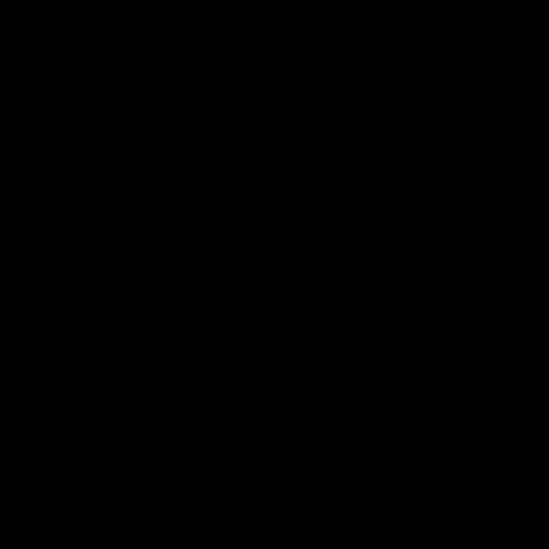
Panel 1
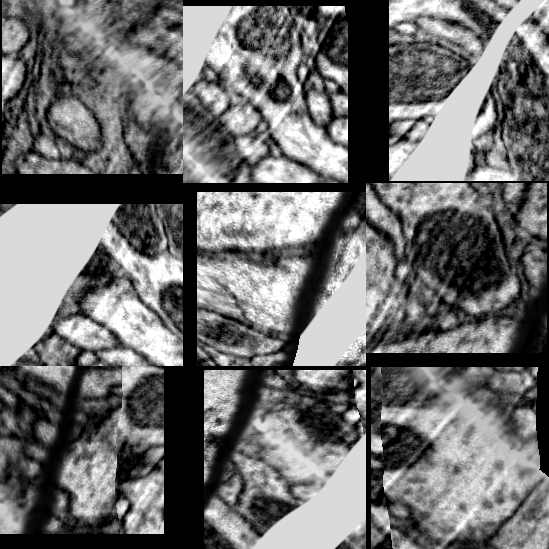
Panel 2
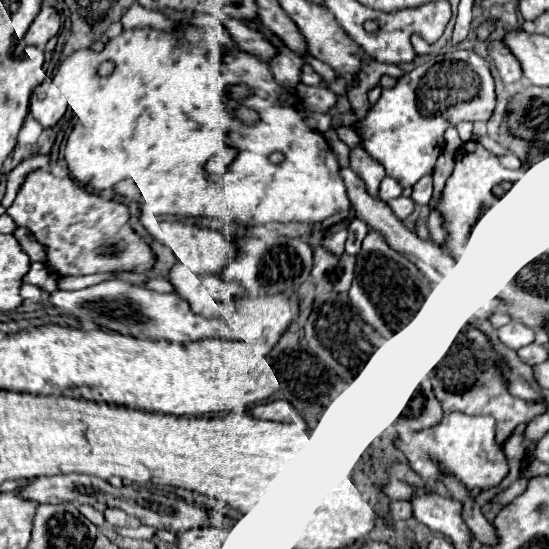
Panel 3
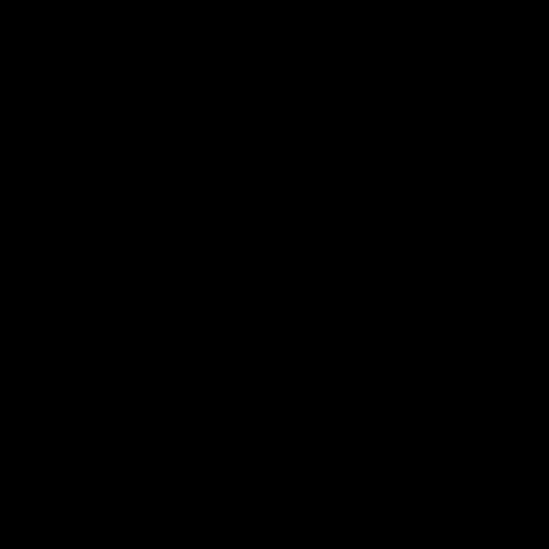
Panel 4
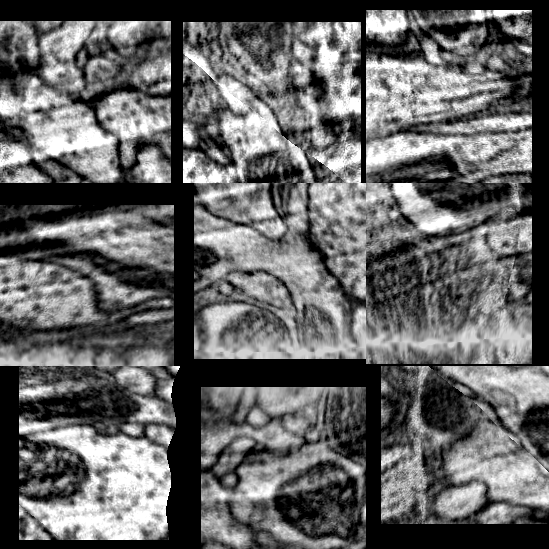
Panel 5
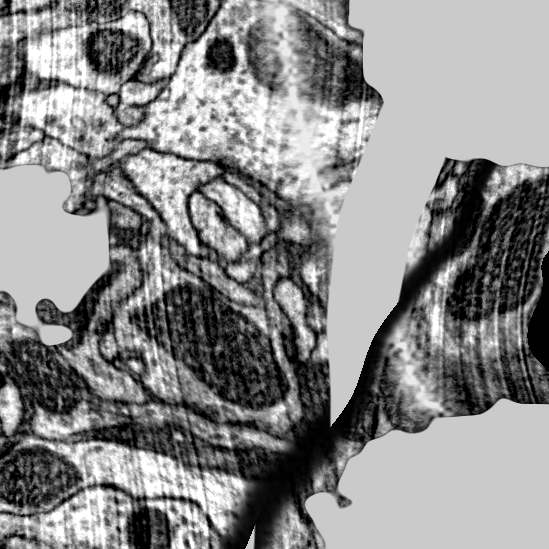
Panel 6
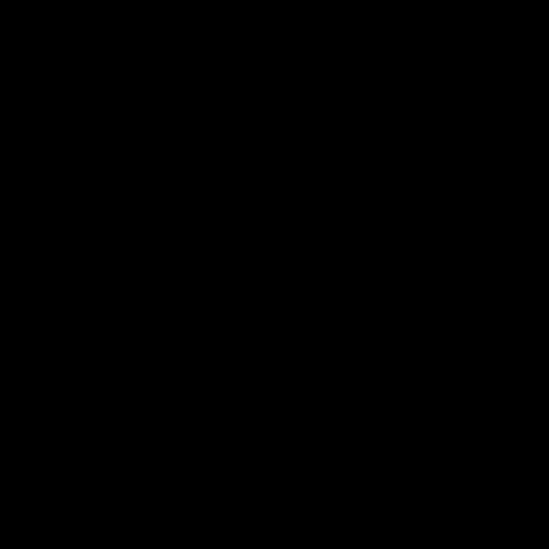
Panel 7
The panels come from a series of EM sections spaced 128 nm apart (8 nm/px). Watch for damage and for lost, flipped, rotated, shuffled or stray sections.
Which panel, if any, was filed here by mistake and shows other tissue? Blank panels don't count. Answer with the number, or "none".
6

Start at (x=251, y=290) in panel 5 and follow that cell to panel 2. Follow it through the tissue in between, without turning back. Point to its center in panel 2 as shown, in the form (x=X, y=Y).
(x=455, y=33)

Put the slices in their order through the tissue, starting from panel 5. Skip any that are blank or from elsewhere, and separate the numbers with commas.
5, 2, 3

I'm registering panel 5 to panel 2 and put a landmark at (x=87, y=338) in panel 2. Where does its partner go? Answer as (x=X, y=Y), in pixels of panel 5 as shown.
(x=486, y=509)

